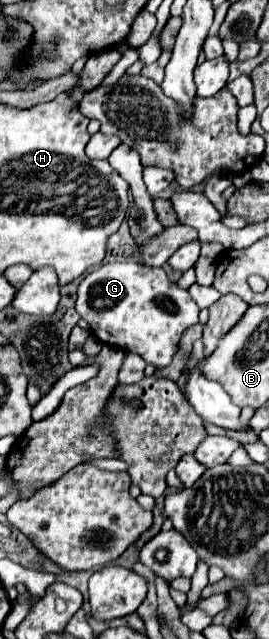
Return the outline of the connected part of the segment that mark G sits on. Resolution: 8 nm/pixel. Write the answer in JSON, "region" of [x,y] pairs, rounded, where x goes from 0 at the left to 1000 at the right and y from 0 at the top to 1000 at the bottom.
{"region":[[[428,408],[361,418],[294,443],[286,490],[338,509],[368,534],[509,552],[539,568],[599,577],[658,552],[673,524],[732,505],[740,480],[688,452],[621,437],[606,421]]]}

